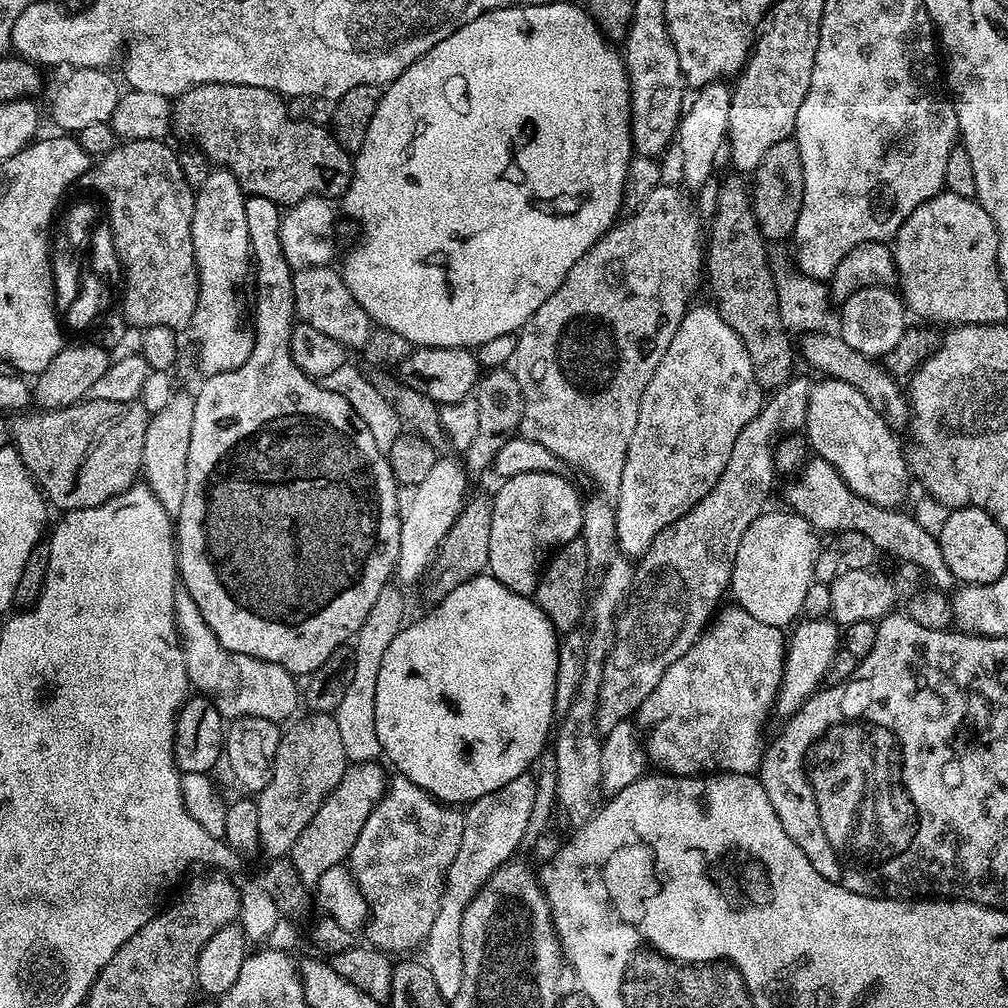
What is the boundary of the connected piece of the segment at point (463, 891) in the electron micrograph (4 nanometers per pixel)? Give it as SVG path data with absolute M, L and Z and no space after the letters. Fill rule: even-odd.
M531 771L518 774L518 778L513 778L511 782L506 782L498 790L490 794L482 794L482 798L473 800L471 804L463 809L464 825L462 826L462 843L458 845L458 854L454 854L454 862L450 862L450 870L444 879L444 889L442 890L442 902L438 906L438 914L434 918L434 923L430 925L430 934L426 934L422 945L422 959L424 965L430 970L434 977L434 983L438 986L438 994L442 998L452 1001L462 990L462 914L466 914L466 906L482 890L482 886L503 864L508 863L517 855L523 835L527 832L527 826L533 820L536 811L536 780L532 777Z

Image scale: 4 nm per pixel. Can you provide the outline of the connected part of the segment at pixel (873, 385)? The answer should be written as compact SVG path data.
M828 330L809 332L801 340L804 341L801 344L799 341L799 355L801 352L805 362L810 367L817 368L821 377L841 380L854 386L854 390L858 390L858 394L862 394L862 398L866 398L866 402L870 402L870 406L874 406L874 410L878 410L878 414L893 429L900 430L907 425L910 409L905 389L901 381L884 368L883 363L877 362L873 357L858 354L858 350L850 350L850 346L846 346L839 334L832 333L831 336Z

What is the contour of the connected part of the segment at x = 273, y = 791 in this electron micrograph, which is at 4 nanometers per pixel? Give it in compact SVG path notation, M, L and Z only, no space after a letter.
M318 712L305 715L292 722L297 724L289 723L289 728L283 729L278 742L278 754L274 758L272 777L258 793L256 800L259 851L265 852L268 858L287 857L291 853L298 834L310 826L310 818L318 814L318 806L322 806L334 786L338 786L350 763L346 750L342 750L342 738L335 715Z

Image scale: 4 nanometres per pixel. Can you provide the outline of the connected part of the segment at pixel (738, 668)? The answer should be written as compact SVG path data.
M737 606L721 607L708 627L700 633L690 650L678 658L662 674L658 686L650 690L650 698L642 702L638 720L648 727L643 741L647 759L656 763L661 773L673 776L702 776L718 772L752 774L760 767L766 740L760 735L768 712L773 711L776 691L784 676L786 636L781 629L768 626L745 609Z

